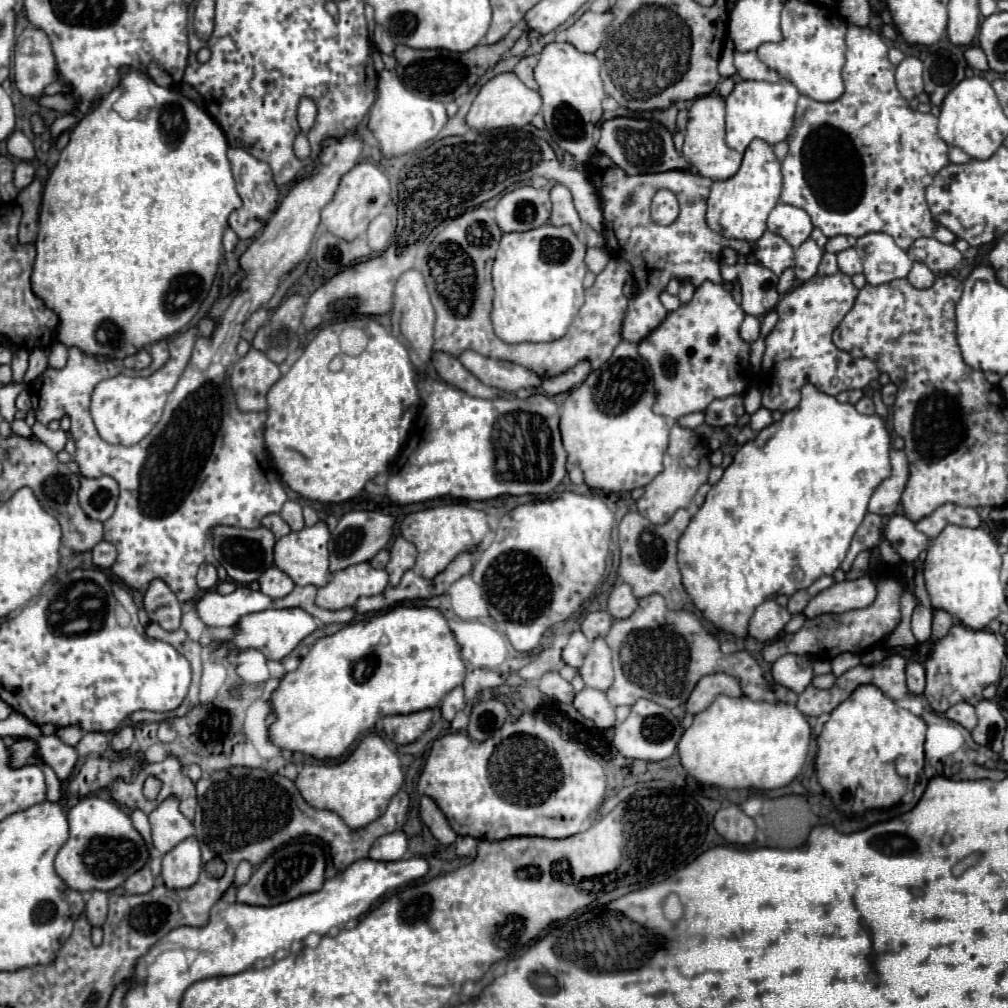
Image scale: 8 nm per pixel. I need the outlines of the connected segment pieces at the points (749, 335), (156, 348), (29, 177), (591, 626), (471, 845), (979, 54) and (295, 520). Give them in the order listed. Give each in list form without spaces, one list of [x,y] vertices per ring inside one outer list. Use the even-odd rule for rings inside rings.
[[[748,315],[740,325],[740,337],[746,343],[754,343],[758,339],[758,335],[760,335],[760,319]]]
[[[160,341],[150,345],[148,353],[152,355],[152,365],[148,369],[160,369],[162,363],[166,363],[169,358],[168,342]]]
[[[20,161],[16,165],[16,169],[14,169],[14,185],[16,185],[16,189],[18,191],[26,189],[34,181],[34,175],[36,175],[34,167],[28,161]]]
[[[594,611],[588,613],[582,621],[582,633],[592,641],[596,637],[606,637],[608,629],[612,625],[612,617],[606,611]]]
[[[458,837],[456,841],[454,841],[454,847],[456,847],[456,855],[460,855],[460,857],[466,857],[466,855],[470,855],[472,851],[476,851],[476,847],[478,847],[478,839],[474,839],[474,837]]]
[[[970,47],[968,51],[966,51],[966,61],[968,61],[968,65],[972,67],[972,69],[978,69],[978,71],[992,71],[990,69],[990,65],[988,65],[988,59],[986,59],[986,55],[984,55],[984,51],[980,49],[980,47]]]
[[[286,501],[280,517],[292,527],[292,531],[300,531],[304,527],[304,519],[302,519],[302,505],[296,501]]]

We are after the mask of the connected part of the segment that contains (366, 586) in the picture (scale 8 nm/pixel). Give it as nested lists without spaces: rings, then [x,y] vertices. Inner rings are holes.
[[[358,563],[344,571],[336,571],[328,585],[318,589],[316,605],[322,609],[352,607],[358,597],[380,595],[388,587],[388,573],[374,569],[370,563]]]

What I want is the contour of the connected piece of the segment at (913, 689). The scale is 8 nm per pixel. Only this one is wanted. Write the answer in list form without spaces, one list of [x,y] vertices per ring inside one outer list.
[[[908,663],[908,667],[906,667],[906,681],[908,681],[910,693],[916,693],[916,695],[924,693],[926,671],[924,671],[922,663]]]

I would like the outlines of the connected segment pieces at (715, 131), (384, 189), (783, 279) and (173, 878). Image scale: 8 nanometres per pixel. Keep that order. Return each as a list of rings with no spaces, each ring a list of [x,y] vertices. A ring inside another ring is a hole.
[[[718,93],[698,97],[692,103],[688,111],[684,137],[681,153],[693,172],[718,181],[718,179],[728,179],[738,171],[742,163],[742,155],[724,143],[724,99]]]
[[[360,161],[354,165],[340,181],[334,199],[322,209],[322,225],[336,237],[344,241],[354,241],[362,237],[370,221],[388,205],[390,201],[390,181],[384,171],[372,161]]]
[[[786,269],[782,275],[780,275],[780,281],[778,281],[778,293],[788,293],[794,285],[794,271],[792,269]]]
[[[188,837],[162,857],[162,879],[168,889],[190,887],[198,879],[200,865],[198,841],[196,837]]]

